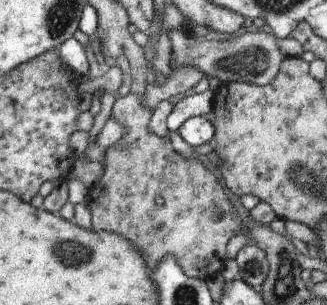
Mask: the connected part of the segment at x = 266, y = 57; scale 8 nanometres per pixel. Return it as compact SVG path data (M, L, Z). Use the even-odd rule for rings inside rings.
M252 28L244 34L236 34L230 40L222 40L222 42L197 39L181 32L173 38L170 69L190 66L192 70L196 68L203 76L218 78L222 83L243 81L254 85L266 85L276 78L282 60L282 52L278 49L278 38L267 29Z

